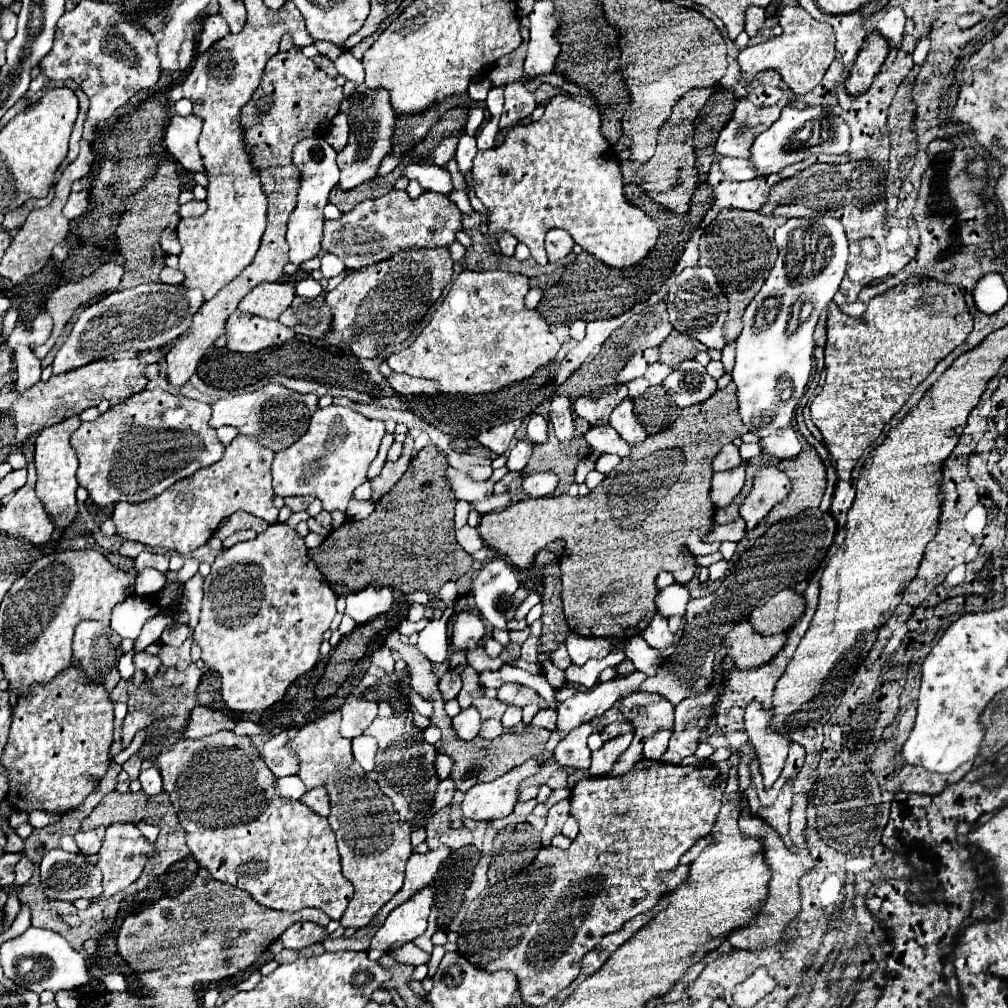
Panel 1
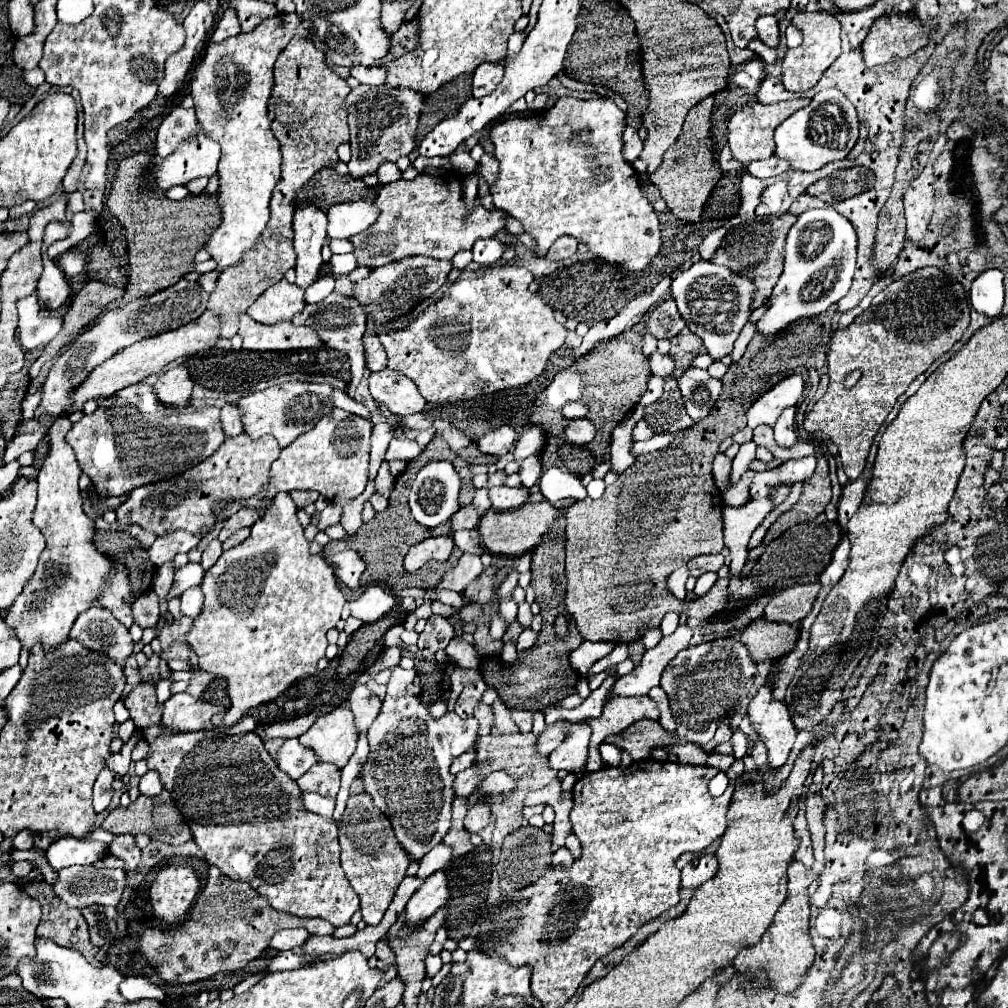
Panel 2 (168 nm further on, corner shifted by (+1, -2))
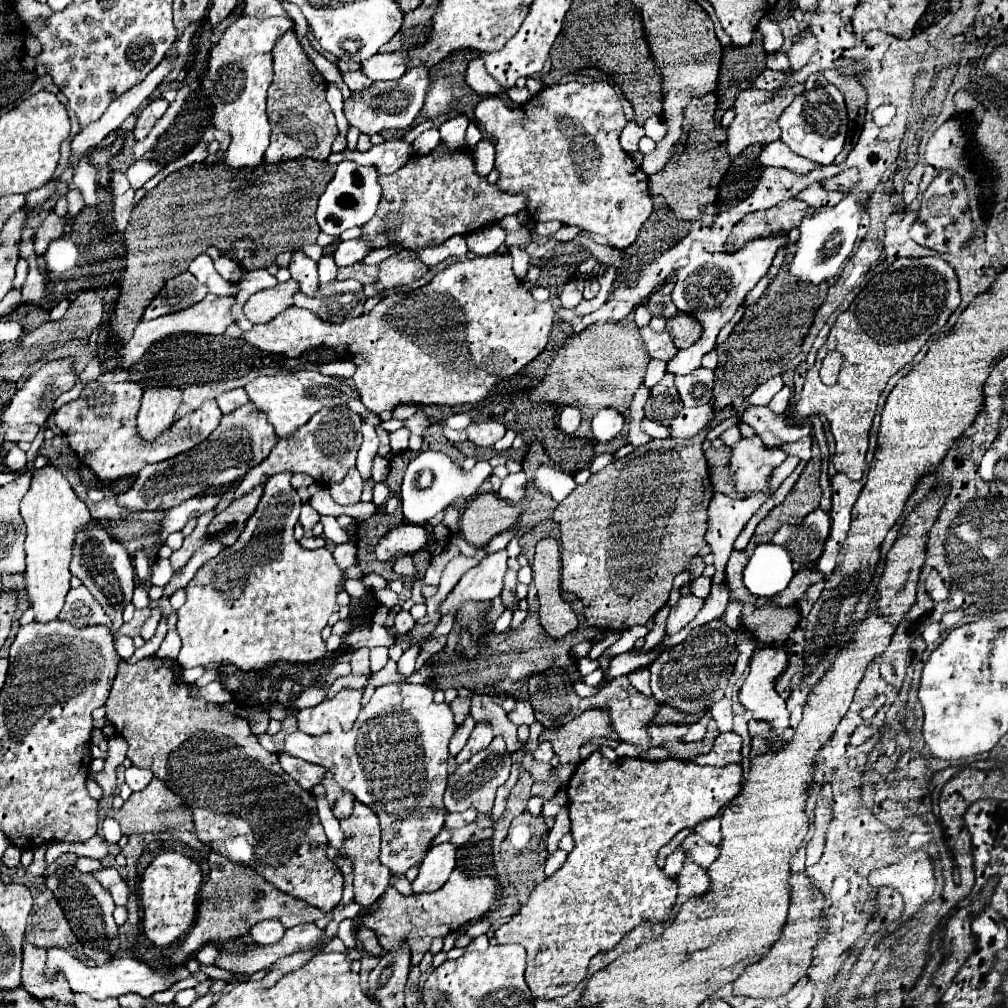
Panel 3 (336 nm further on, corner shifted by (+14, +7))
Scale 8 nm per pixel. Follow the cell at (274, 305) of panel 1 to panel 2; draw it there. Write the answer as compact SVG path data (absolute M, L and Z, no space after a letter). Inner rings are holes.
M286 279L268 287L258 301L248 309L248 315L264 325L274 325L280 321L290 321L296 313L304 309L304 291Z

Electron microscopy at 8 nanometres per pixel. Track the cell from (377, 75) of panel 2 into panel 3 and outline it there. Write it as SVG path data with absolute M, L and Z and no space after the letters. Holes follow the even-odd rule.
M407 52L375 54L361 62L361 72L371 80L399 80L409 62Z

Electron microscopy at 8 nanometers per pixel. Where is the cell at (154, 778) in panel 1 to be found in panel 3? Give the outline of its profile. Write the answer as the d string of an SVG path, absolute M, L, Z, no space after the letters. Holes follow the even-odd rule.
M131 766L125 770L125 782L131 790L143 790L151 782L151 778L153 778L153 772L137 766Z

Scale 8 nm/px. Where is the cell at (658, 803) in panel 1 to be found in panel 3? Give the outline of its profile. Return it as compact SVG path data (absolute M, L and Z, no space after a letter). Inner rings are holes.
M593 752L577 764L577 770L567 782L567 806L575 848L569 852L567 862L553 876L545 878L545 882L539 882L527 902L495 930L499 944L521 944L527 950L525 980L533 998L555 1000L565 996L585 978L587 964L597 952L613 948L643 920L669 920L669 908L677 896L677 882L655 864L657 852L679 830L695 828L703 820L717 816L717 812L739 794L741 780L739 764L713 768L699 766L691 760L669 758L651 762L635 756L607 762L601 752Z

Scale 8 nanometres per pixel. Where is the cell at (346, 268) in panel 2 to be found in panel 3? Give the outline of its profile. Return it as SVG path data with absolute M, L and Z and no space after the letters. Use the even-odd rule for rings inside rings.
M359 238L355 240L347 240L347 242L339 242L339 246L335 248L333 252L333 258L335 258L335 264L337 266L351 266L355 262L359 262L367 252L371 252L371 244L369 242L363 242Z

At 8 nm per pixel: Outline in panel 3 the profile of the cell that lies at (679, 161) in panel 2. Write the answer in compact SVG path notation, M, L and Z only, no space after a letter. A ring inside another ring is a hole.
M713 92L689 102L683 116L683 134L675 146L673 158L669 158L661 172L649 178L649 192L653 196L663 196L679 220L701 220L703 212L713 212L713 218L717 216L717 186L727 172L731 158L727 154L727 134L713 122L715 102L717 96Z

